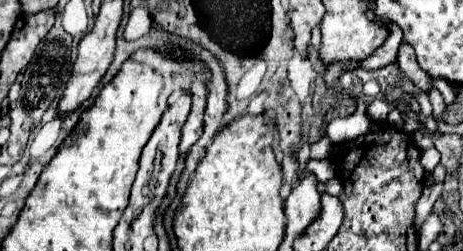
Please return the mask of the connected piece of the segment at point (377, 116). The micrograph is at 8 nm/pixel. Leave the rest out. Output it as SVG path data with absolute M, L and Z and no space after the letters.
M378 99L368 106L367 112L374 121L387 121L391 109L391 106L384 99Z

